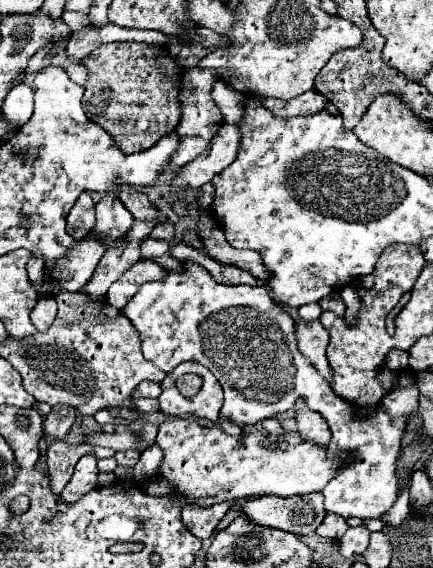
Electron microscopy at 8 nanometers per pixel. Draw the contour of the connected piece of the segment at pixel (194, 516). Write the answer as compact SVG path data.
M224 501L206 509L200 509L196 505L186 505L182 509L182 523L184 527L196 535L198 539L208 539L216 531L216 525L226 515L226 511L234 505L234 501Z

